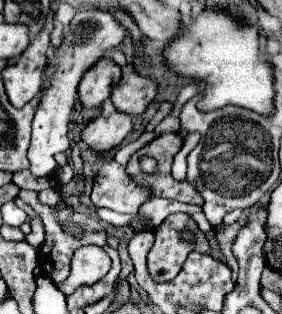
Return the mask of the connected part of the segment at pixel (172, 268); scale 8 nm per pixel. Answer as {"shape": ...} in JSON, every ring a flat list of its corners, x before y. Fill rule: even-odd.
{"shape":[[185,213,169,215,163,223,154,229,155,241,149,251,149,271,151,277,159,281,169,281,181,271,185,255,193,250,209,255,209,239,198,228,193,219],[190,231,195,236,192,243,183,245,180,233]]}

